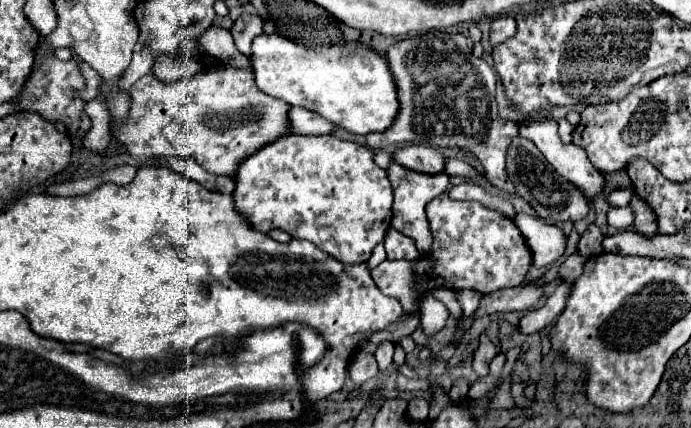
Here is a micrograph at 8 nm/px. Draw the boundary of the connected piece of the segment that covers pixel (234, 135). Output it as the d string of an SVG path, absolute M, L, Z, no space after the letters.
M220 64L216 68L202 70L200 74L194 74L192 78L180 80L176 84L162 84L156 80L154 74L148 74L140 78L132 88L132 108L128 120L114 132L118 142L128 148L128 152L142 160L150 162L160 156L180 156L180 158L192 158L196 160L204 170L220 176L230 176L236 170L236 164L268 142L276 140L280 134L288 132L288 104L280 102L272 96L266 96L258 90L252 70L236 70L228 64Z

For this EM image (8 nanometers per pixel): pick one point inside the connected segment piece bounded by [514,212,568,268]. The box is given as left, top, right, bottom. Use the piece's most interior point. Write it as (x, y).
(548, 242)

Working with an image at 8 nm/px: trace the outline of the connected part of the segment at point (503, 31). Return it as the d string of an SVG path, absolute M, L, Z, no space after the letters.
M502 16L502 18L496 18L490 26L490 42L492 46L512 38L516 34L516 20L512 16Z

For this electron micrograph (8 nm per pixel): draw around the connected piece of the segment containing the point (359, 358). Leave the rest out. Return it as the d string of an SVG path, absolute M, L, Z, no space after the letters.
M358 352L356 358L350 362L350 368L348 368L350 380L358 386L372 380L376 376L376 372L378 372L376 358L374 358L374 354L368 354L368 352Z

